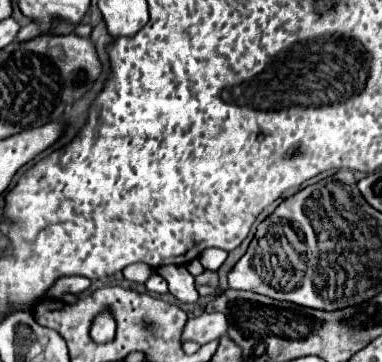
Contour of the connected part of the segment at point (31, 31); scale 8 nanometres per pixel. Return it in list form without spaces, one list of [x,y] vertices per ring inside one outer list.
[[[28,24],[28,26],[24,26],[24,28],[20,28],[20,32],[18,32],[18,36],[16,36],[16,42],[28,42],[28,40],[32,40],[32,38],[36,38],[40,34],[40,28],[36,28],[36,24]]]

